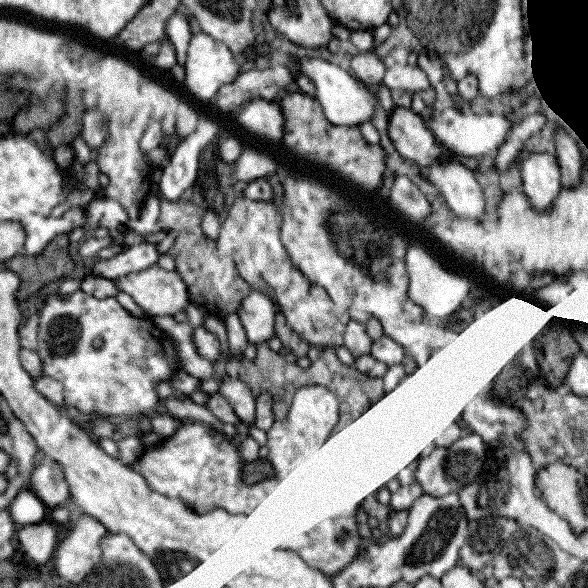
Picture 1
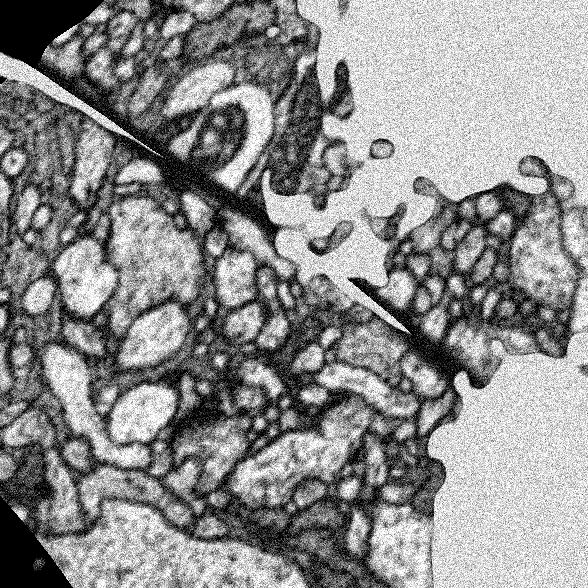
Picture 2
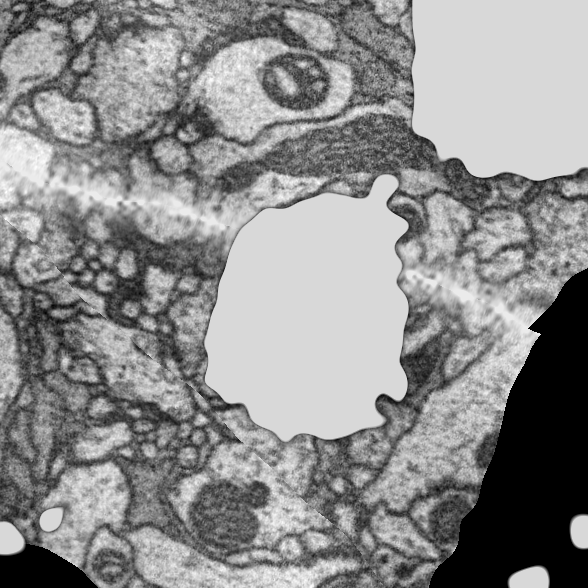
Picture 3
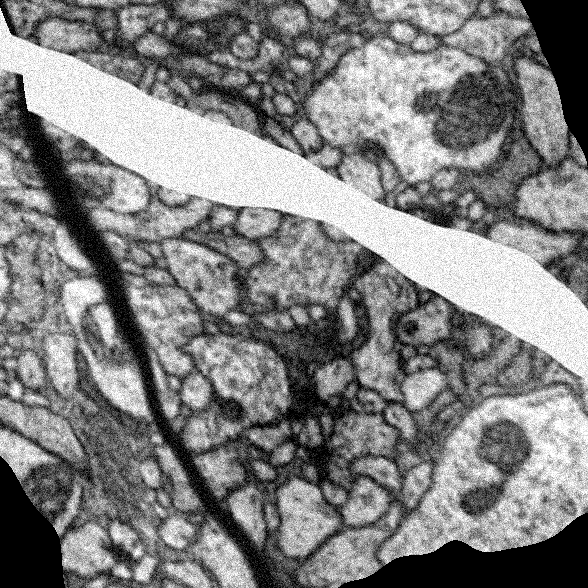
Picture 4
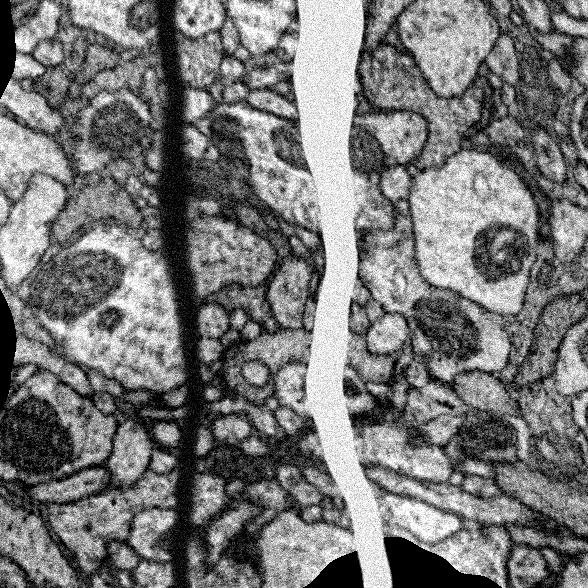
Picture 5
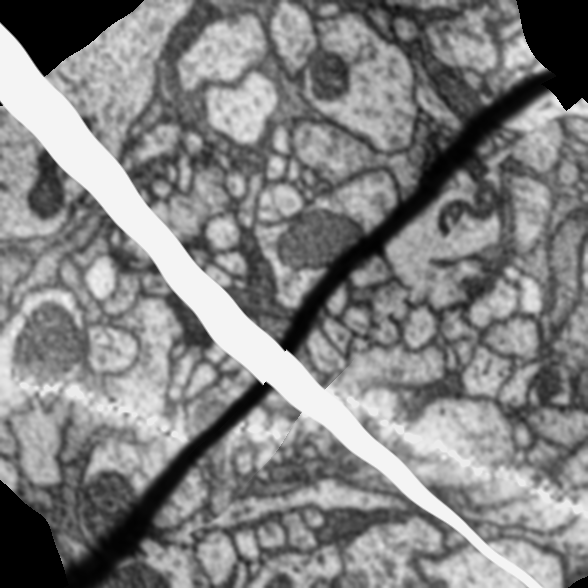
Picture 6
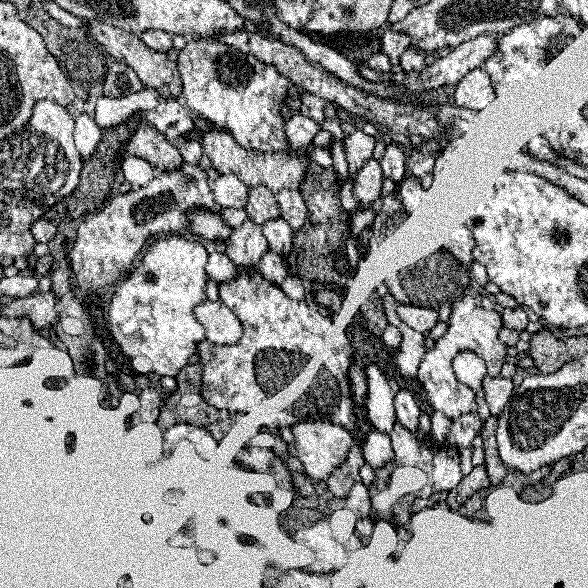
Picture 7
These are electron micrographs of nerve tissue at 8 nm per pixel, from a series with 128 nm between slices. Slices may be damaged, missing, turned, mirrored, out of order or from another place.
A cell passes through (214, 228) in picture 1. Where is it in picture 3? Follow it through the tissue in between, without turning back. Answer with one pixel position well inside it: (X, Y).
(188, 283)

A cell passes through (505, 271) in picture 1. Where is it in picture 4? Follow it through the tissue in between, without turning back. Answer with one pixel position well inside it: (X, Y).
(30, 370)

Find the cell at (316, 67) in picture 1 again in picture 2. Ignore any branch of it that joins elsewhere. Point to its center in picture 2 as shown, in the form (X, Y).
(83, 277)

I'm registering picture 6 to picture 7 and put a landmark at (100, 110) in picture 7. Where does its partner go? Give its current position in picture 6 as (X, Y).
(571, 343)

